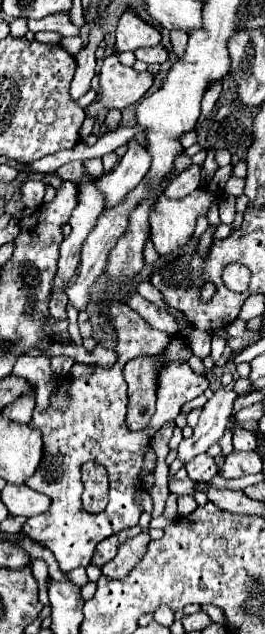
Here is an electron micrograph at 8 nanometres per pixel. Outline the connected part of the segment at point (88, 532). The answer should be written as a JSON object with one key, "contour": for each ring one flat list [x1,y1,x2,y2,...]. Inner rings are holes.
{"contour":[[113,303,111,307,105,307,103,311,109,313,109,317,113,319,115,323,115,329,117,329,117,337,119,337,119,343,115,347,117,351,117,363,113,369,101,369,97,365,95,373,91,377,85,377,85,379,71,379,71,407,65,411,65,413,59,413,55,411,53,407,47,407,45,413,35,413,31,423,35,429,41,431,43,435,43,463,39,467,39,471,27,481,27,485,35,491,41,491,45,493,47,497,51,497,51,509,43,515,35,515,31,519,27,519,25,527,23,527,23,533,27,533,31,539,39,541,43,547,47,547,49,551,53,551,53,555,57,557,59,561,59,567,61,571,71,571,75,567,87,567,93,559,93,553,95,553,95,547,111,537,111,535,117,535,119,531,123,529,129,529,129,527,135,527,139,523,139,515,141,515,141,507,137,507,133,503,133,487,137,483,137,477,139,477,139,469,143,465,143,455,145,455,145,445,147,445,147,439,151,439,151,435,165,423,165,421,171,421,179,415,181,411,181,405,185,405,187,401,199,397,207,387,209,387,209,381,205,377,199,377,197,373,193,373,193,369,185,363,185,361,177,361,177,363,169,363,167,367,163,367,161,375,159,375,159,389,157,389,157,413,153,417,153,425,147,429,147,431,129,431,127,423,125,423,125,417,127,417,127,383,123,379,123,365,137,357,137,355,157,355,165,349,165,345,169,343,169,335,157,331,155,327,151,327,137,311,129,309,127,305,121,305,121,303],[85,461,97,461,101,463,105,469,107,469,107,475,109,475,109,505,103,513,85,513,85,509,81,507,81,465]]}

